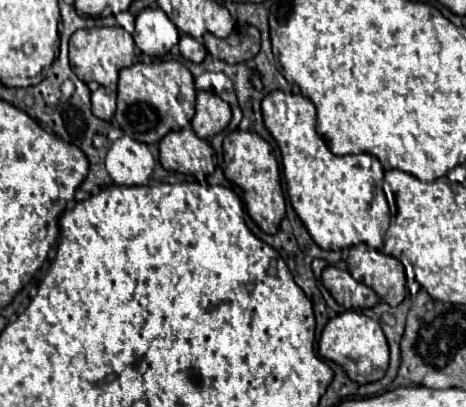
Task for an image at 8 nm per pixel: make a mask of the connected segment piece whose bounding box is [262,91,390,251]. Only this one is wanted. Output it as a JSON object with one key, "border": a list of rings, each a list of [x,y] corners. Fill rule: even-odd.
{"border":[[[272,91],[262,99],[262,117],[266,129],[276,139],[282,153],[282,171],[288,185],[290,203],[316,241],[324,251],[338,251],[358,243],[366,243],[372,249],[382,249],[384,233],[390,225],[390,210],[382,189],[384,169],[381,163],[368,153],[336,157],[326,147],[324,139],[316,133],[316,107],[304,95],[292,95],[282,91]]]}

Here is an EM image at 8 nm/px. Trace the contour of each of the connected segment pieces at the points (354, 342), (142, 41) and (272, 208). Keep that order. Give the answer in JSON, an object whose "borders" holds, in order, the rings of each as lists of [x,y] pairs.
{"borders":[[[[344,311],[326,323],[318,341],[318,353],[324,359],[338,363],[356,383],[380,381],[388,369],[388,343],[380,325],[356,311]]],[[[146,7],[136,17],[134,43],[146,55],[164,57],[178,43],[178,29],[160,7]]],[[[232,131],[224,139],[224,175],[244,191],[248,215],[264,233],[276,233],[286,213],[286,201],[280,187],[280,164],[272,147],[254,131]]]]}

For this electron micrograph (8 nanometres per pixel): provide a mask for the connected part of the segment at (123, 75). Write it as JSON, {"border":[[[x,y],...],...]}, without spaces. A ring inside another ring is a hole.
{"border":[[[180,61],[134,63],[132,67],[120,71],[118,109],[114,113],[114,119],[124,135],[150,145],[158,143],[166,133],[186,127],[194,117],[194,103],[194,79]]]}

